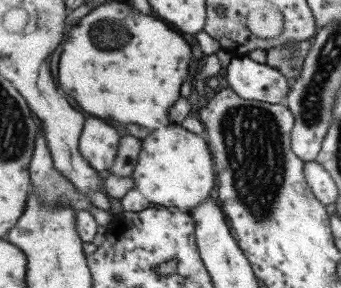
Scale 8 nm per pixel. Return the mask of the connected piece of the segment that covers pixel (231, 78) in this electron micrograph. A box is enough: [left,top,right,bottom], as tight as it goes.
[226,56,289,103]

